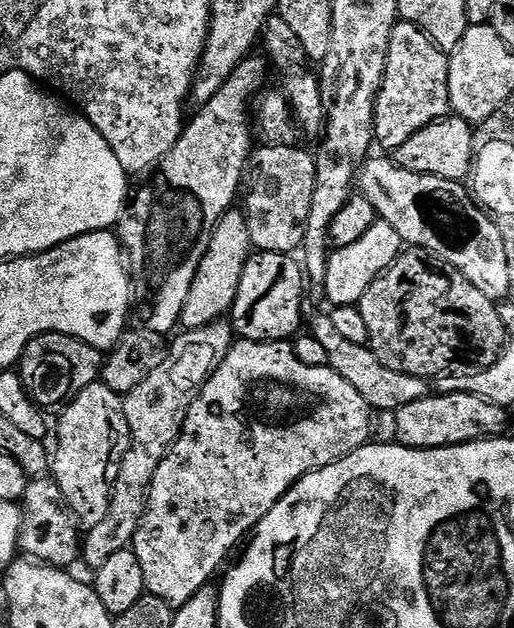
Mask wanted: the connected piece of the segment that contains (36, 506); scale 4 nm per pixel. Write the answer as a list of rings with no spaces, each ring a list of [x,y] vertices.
[[[36,477],[29,482],[22,500],[20,551],[27,558],[48,567],[72,569],[82,559],[82,528],[74,509],[52,477]]]

